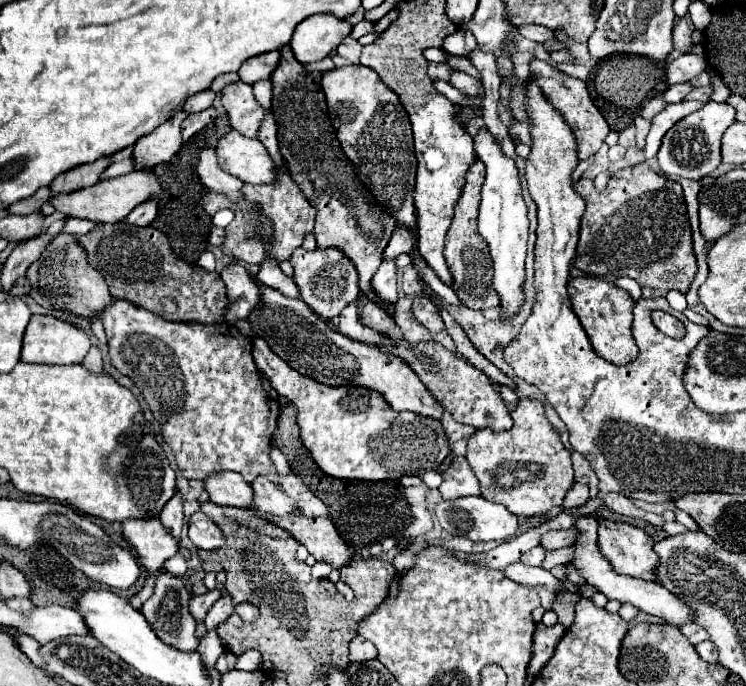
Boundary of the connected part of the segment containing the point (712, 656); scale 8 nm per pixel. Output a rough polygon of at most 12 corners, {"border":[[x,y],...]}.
{"border":[[711,640],[697,644],[695,650],[709,664],[717,662],[719,652]]}

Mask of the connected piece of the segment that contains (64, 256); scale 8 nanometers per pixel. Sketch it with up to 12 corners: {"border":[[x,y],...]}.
{"border":[[75,236],[27,270],[29,296],[95,320],[113,302]]}

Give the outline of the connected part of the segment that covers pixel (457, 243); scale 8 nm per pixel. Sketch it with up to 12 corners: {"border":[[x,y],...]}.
{"border":[[475,160],[455,206],[445,260],[461,304],[497,306],[477,232],[485,166]]}

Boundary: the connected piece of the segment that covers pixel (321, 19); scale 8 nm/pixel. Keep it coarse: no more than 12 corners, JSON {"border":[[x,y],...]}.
{"border":[[333,14],[301,22],[291,48],[299,62],[323,60],[349,36]]}

